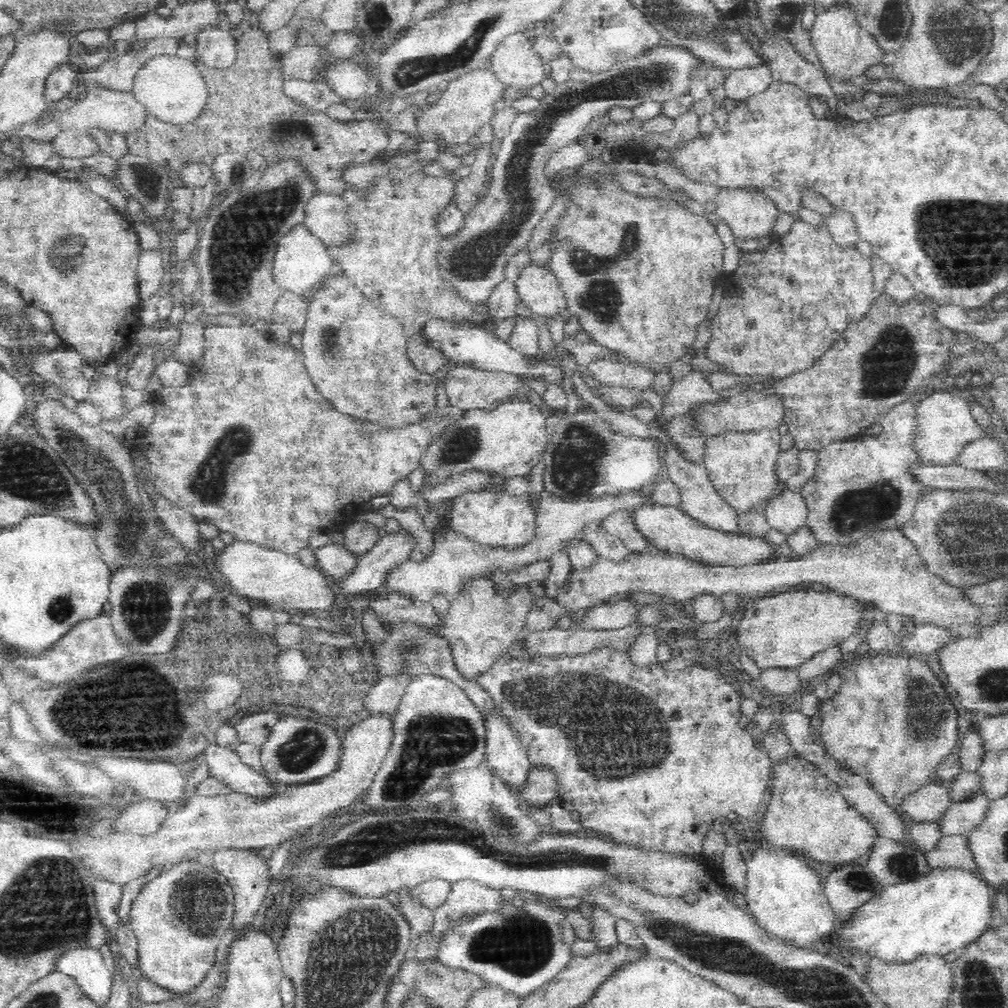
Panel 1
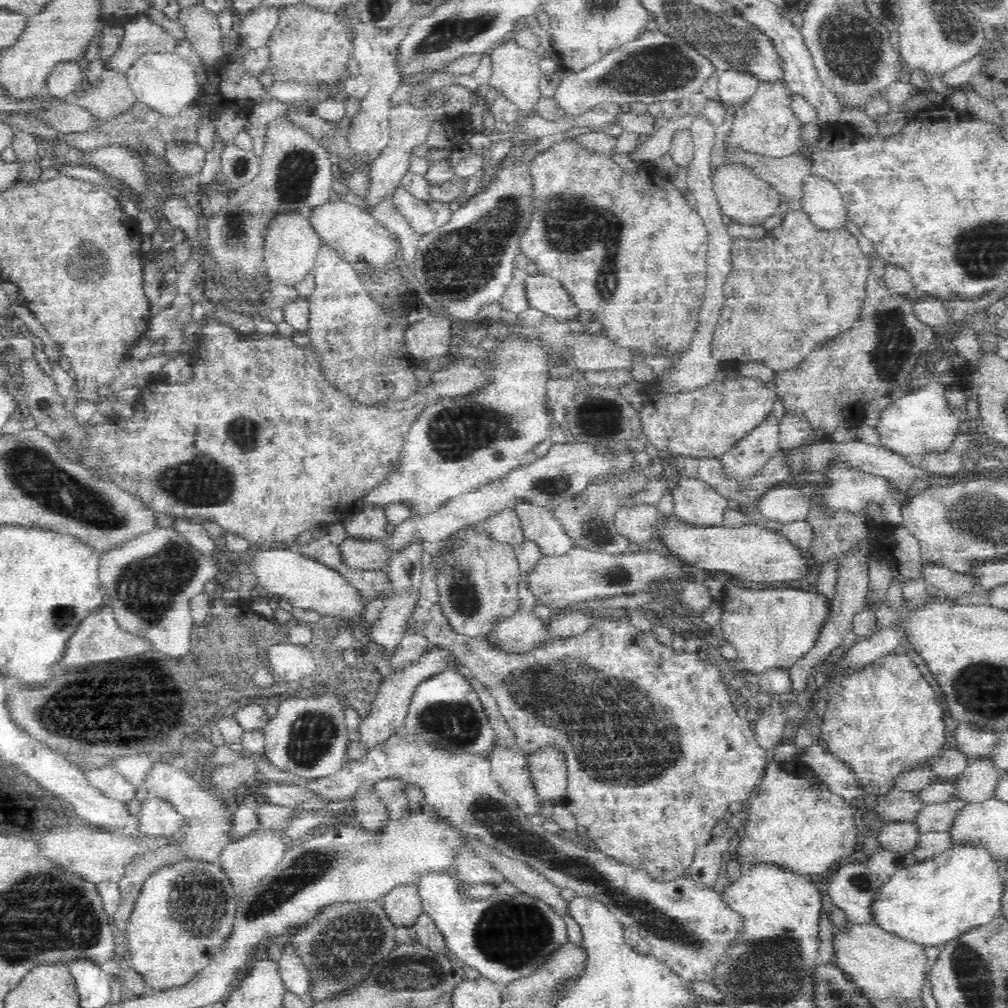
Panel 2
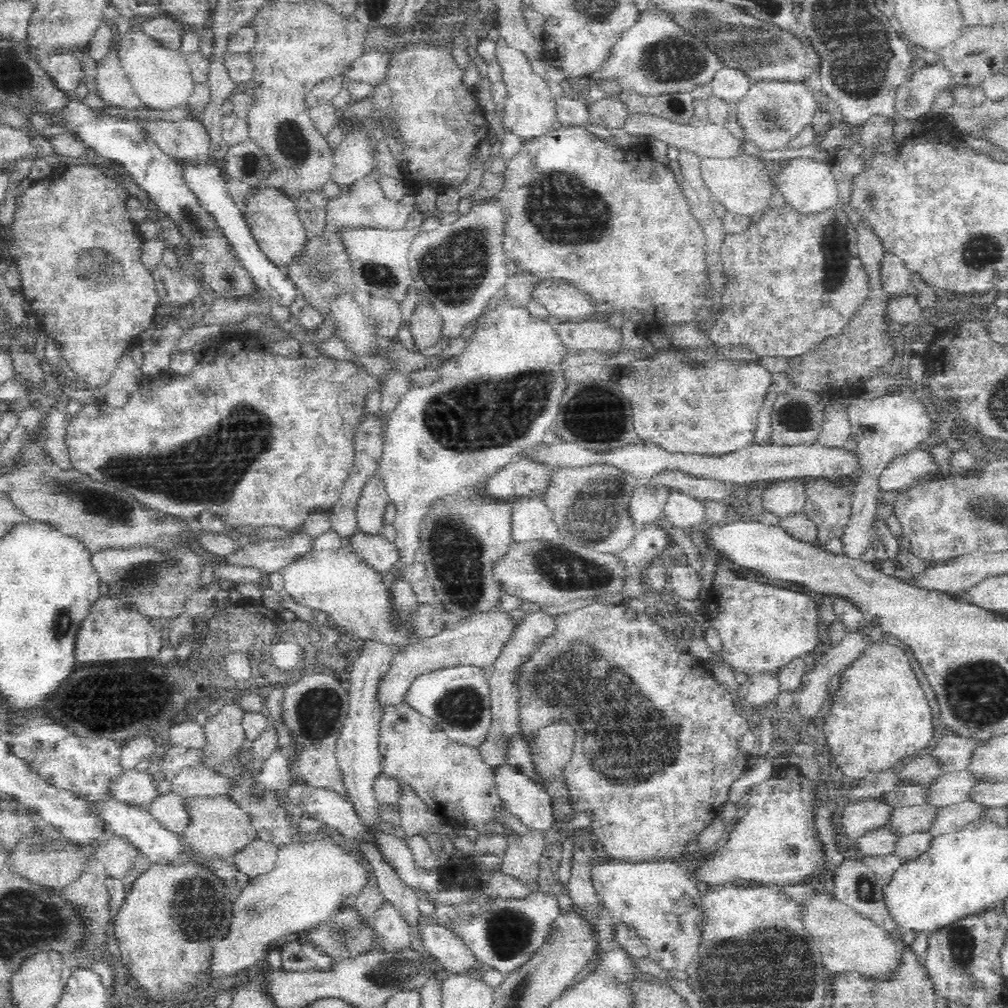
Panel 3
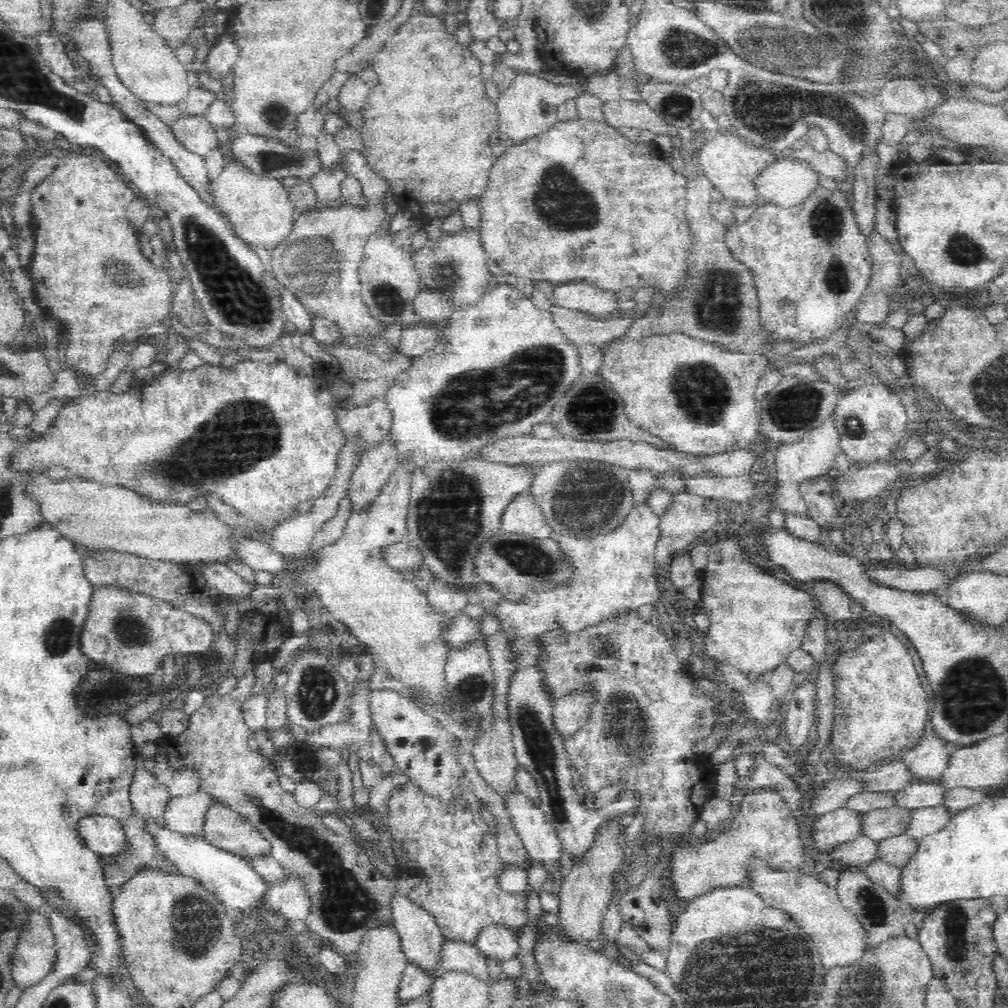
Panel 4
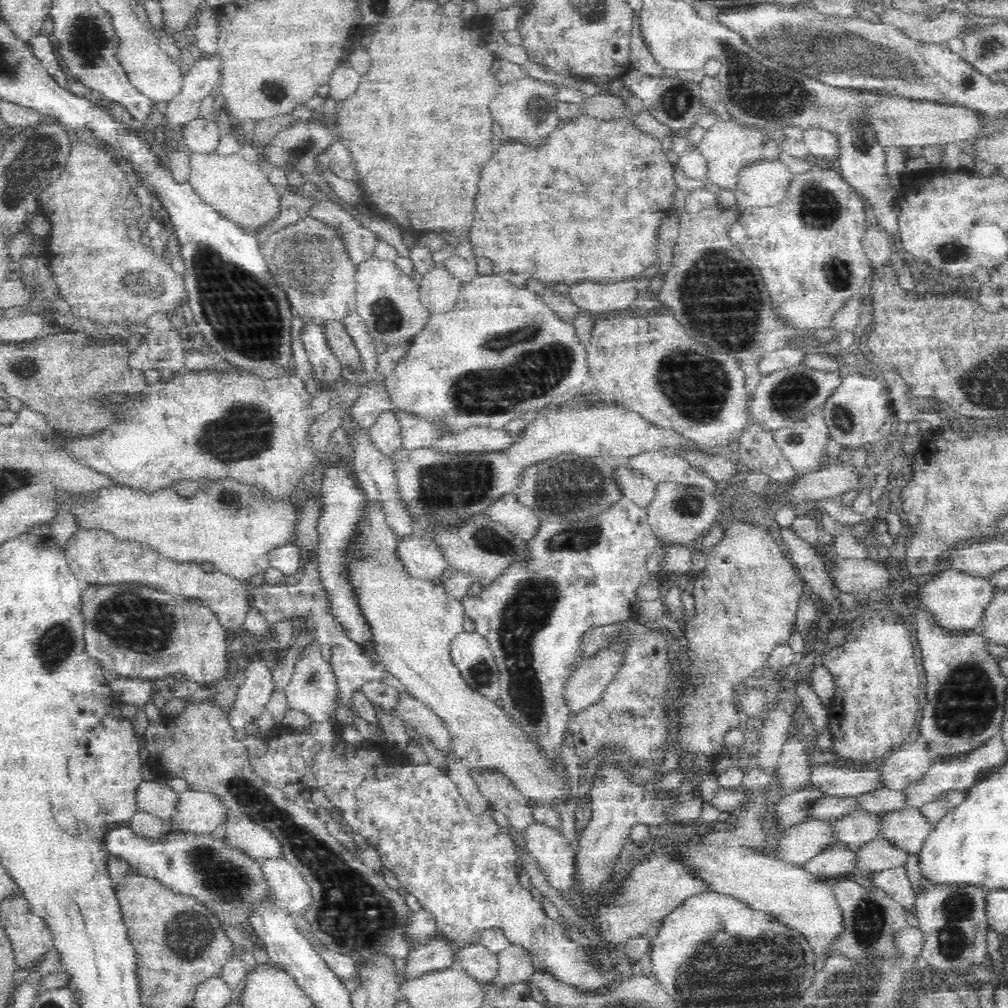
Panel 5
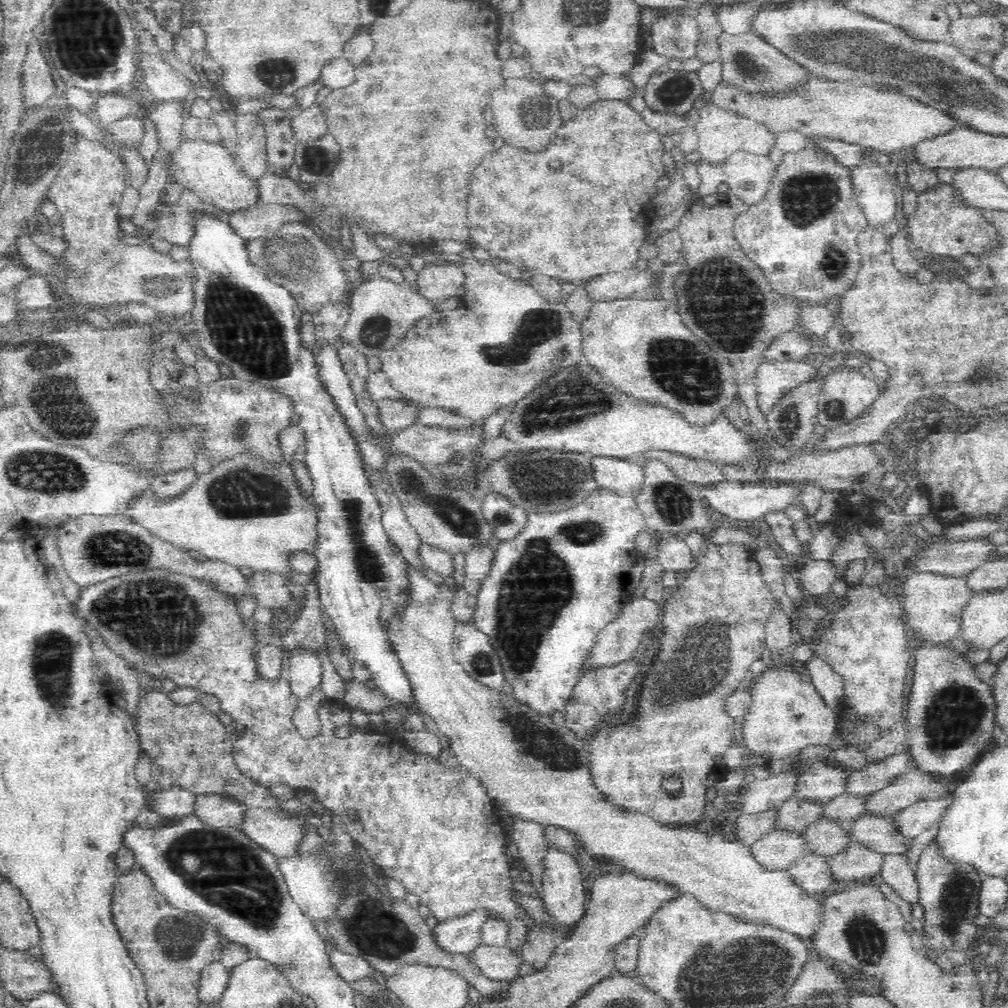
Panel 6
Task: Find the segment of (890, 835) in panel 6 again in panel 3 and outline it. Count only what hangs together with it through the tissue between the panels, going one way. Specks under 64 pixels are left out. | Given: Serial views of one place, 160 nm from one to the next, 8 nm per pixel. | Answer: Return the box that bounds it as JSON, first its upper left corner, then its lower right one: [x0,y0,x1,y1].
[928,800,988,837]

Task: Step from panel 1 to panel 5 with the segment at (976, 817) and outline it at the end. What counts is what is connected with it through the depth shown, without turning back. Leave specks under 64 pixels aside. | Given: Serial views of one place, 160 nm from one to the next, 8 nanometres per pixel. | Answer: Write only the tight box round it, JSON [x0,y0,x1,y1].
[830,809,879,852]

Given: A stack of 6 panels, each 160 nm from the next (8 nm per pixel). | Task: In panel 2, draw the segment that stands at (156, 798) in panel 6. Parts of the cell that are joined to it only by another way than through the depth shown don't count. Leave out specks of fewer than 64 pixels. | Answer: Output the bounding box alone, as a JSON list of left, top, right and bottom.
[85,767,142,803]

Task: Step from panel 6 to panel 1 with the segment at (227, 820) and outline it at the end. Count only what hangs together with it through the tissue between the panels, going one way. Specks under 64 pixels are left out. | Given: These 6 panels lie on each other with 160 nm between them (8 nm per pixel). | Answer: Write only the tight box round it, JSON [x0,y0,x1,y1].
[113,800,169,835]

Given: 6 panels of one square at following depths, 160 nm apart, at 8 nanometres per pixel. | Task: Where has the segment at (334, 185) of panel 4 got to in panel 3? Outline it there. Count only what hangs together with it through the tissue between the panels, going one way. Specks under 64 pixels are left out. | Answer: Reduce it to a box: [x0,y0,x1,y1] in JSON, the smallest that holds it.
[329,121,376,186]

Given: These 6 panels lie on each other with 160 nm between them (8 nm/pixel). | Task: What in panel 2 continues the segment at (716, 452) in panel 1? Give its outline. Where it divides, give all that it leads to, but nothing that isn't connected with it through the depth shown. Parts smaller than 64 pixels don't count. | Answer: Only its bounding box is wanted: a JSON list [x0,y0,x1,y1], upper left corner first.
[718,410,780,479]

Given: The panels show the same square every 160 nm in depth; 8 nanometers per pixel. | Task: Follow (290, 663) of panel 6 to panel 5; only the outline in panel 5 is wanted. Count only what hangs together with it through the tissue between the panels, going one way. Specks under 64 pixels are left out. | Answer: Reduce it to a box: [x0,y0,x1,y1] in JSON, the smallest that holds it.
[284,644,339,722]

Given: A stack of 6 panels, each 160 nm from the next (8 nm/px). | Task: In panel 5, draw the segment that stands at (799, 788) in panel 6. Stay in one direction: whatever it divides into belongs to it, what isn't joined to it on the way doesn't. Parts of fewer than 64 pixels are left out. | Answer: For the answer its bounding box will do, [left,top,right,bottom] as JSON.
[808,763,881,797]

